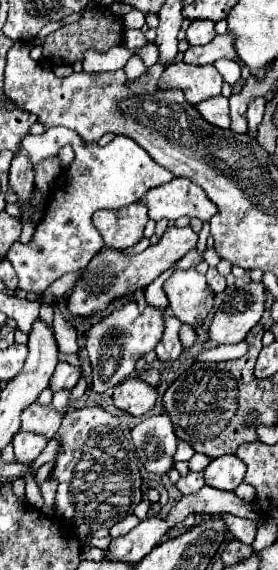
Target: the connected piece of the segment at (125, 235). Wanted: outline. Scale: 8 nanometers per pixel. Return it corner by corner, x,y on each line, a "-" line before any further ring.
139,201
129,207
121,207
115,211
97,211
93,215
93,223
103,235
105,245
113,249
127,249
137,245
143,239
147,221
147,207

